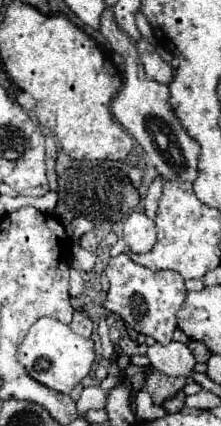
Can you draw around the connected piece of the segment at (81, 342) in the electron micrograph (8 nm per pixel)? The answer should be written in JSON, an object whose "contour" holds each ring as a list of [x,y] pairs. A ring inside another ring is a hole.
{"contour":[[[42,317],[30,327],[28,335],[18,347],[18,359],[26,367],[30,377],[36,379],[38,383],[56,389],[60,393],[70,393],[92,369],[94,343],[92,339],[76,335],[68,325],[52,317]]]}

